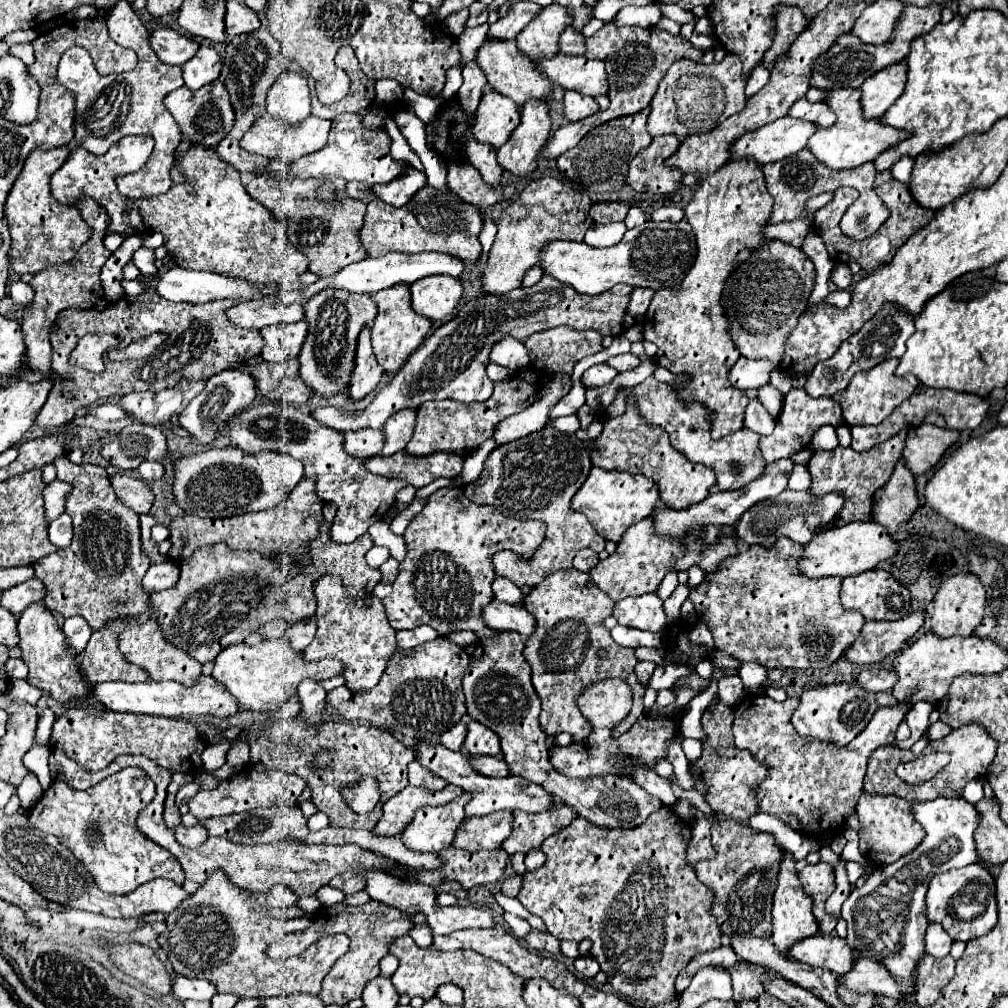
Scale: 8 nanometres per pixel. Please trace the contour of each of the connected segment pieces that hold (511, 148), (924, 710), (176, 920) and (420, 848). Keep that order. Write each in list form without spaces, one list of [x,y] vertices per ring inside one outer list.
[[[527,100],[521,106],[521,122],[509,140],[497,148],[497,162],[515,176],[527,176],[535,170],[539,150],[551,130],[549,106],[545,100]]]
[[[919,701],[915,703],[906,716],[906,722],[910,726],[911,736],[904,741],[895,741],[894,744],[902,749],[910,749],[927,732],[929,724],[929,716],[934,705],[927,701]]]
[[[215,872],[189,900],[167,916],[167,930],[159,936],[159,946],[167,952],[173,970],[181,976],[211,980],[221,994],[231,992],[239,998],[269,998],[277,996],[277,958],[269,958],[269,946],[279,942],[285,934],[293,934],[274,928],[274,922],[267,914],[265,894],[241,890],[233,886],[223,872]]]
[[[463,792],[459,798],[455,798],[453,802],[445,804],[445,806],[437,806],[437,808],[421,808],[415,812],[415,818],[413,822],[399,834],[401,842],[413,850],[413,852],[439,852],[443,848],[449,848],[453,838],[455,838],[455,832],[461,824],[461,818],[463,818],[463,806],[469,802],[469,794]]]

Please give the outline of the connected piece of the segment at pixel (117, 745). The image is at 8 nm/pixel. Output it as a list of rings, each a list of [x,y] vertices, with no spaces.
[[[77,706],[65,708],[65,714],[57,716],[53,724],[49,746],[61,748],[71,760],[81,764],[81,768],[95,772],[103,770],[107,764],[111,764],[111,760],[125,754],[147,756],[149,760],[157,762],[171,774],[175,772],[199,774],[203,770],[201,752],[205,750],[205,744],[197,736],[197,730],[193,728],[191,722],[163,716],[153,716],[153,724],[139,724],[139,722],[141,720],[137,714],[121,714],[107,708],[97,712],[87,712],[87,708]]]

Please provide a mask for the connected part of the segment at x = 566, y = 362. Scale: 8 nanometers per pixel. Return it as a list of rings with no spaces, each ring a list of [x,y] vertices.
[[[557,326],[557,328],[549,328],[543,332],[535,332],[533,336],[529,336],[525,340],[525,348],[529,350],[529,358],[531,358],[531,366],[539,372],[573,372],[573,366],[583,360],[585,356],[597,354],[603,350],[603,336],[599,332],[587,330],[587,332],[577,332],[569,326]]]

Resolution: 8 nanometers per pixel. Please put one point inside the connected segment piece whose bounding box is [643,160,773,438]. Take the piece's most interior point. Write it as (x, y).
(731, 206)

